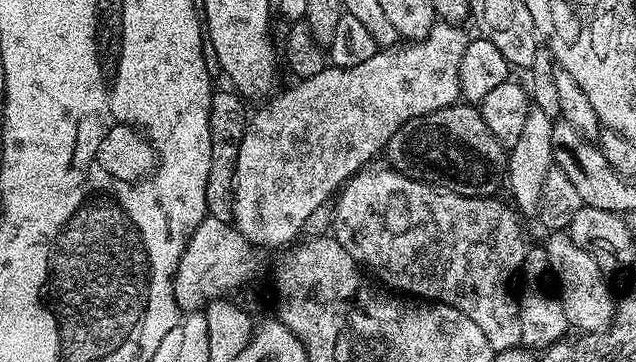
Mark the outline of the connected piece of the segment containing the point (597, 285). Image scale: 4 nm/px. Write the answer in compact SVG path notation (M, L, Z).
M553 231L548 236L543 247L547 251L549 273L557 280L555 296L563 307L563 315L567 315L570 330L578 329L581 335L604 333L613 324L613 312L617 310L615 293L609 290L610 278L592 255L587 255L569 238L568 232Z

